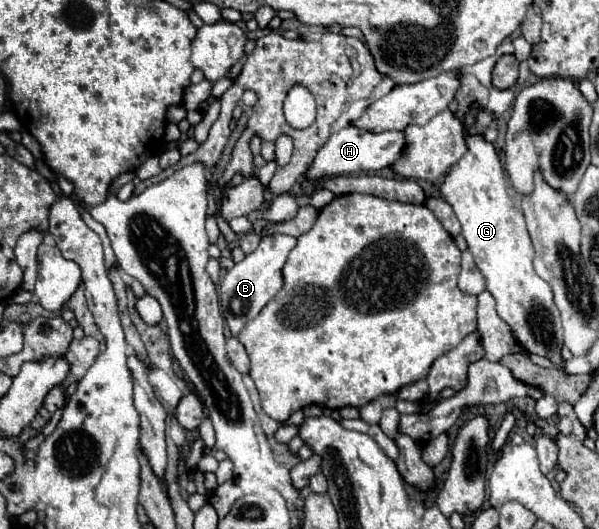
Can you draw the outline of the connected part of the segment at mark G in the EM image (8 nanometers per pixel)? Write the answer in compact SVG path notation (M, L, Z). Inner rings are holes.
M466 133L466 147L468 151L462 155L462 159L446 173L440 185L440 195L446 199L446 203L450 203L462 225L462 237L474 255L476 267L486 277L486 289L496 299L498 315L512 327L520 345L528 353L548 357L562 365L560 313L554 305L550 285L532 269L534 249L526 231L524 215L514 209L514 203L506 191L500 157L494 145L484 139L484 135Z

